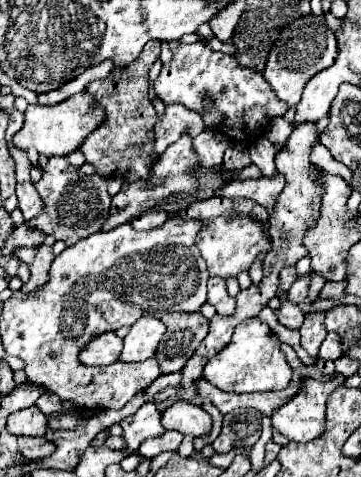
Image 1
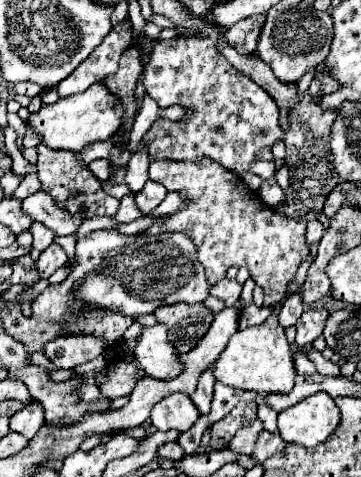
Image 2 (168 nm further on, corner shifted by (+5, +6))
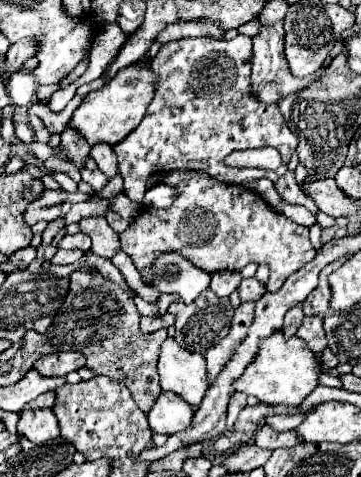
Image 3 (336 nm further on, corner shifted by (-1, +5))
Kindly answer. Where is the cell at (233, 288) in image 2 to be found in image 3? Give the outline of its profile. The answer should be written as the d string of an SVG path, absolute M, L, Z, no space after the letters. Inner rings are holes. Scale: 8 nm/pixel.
M256 278L242 280L242 284L240 284L240 300L242 302L248 302L248 300L258 302L264 294L266 294L266 284L258 282Z

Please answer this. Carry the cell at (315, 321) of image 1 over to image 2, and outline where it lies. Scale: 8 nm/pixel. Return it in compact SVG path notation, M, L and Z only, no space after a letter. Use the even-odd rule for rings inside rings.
M306 309L300 317L300 321L296 323L296 343L308 345L316 337L320 337L324 331L326 319L328 319L326 309Z

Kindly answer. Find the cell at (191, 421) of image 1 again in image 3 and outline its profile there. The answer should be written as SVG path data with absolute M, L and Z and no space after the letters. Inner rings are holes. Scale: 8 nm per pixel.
M162 392L154 400L146 416L152 432L170 436L170 434L184 432L190 426L194 418L194 410L192 406L188 406L188 402L182 402L182 398L176 398L170 392Z

